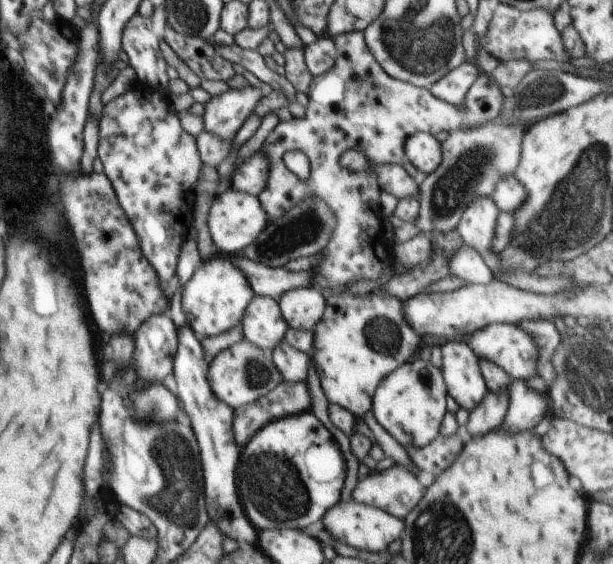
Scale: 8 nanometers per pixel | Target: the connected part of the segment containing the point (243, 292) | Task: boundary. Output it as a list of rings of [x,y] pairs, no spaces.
[[[217,254],[202,262],[183,286],[180,298],[192,331],[202,340],[231,330],[239,324],[247,305],[255,295],[257,294],[249,284],[245,273],[231,260],[231,256]]]

